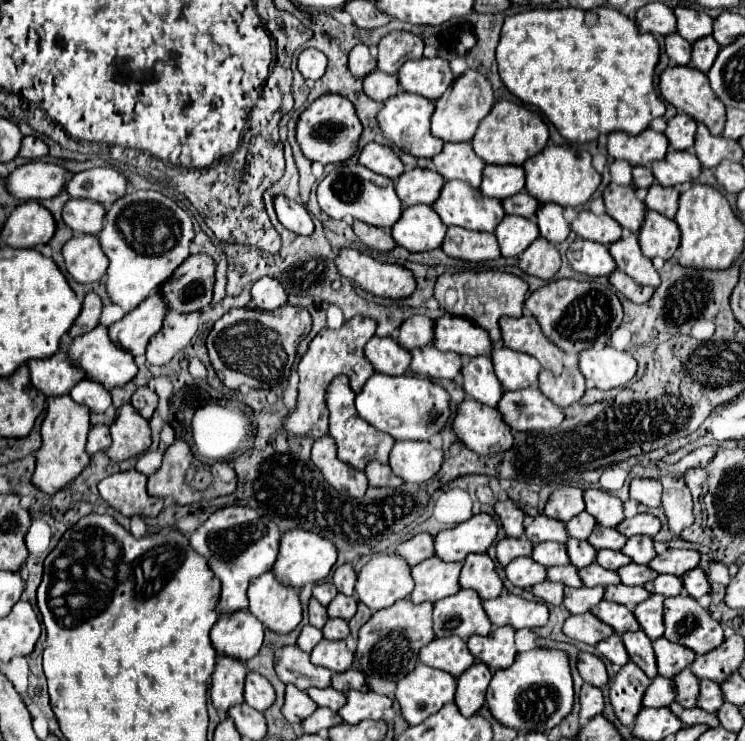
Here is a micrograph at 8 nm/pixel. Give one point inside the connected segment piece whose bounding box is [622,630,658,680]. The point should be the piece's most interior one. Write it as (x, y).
(639, 647)

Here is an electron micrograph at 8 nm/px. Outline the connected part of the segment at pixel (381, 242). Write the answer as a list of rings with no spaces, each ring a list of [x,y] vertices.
[[[354,222],[354,232],[372,250],[388,252],[388,250],[392,250],[396,246],[396,242],[392,240],[392,234],[388,230],[384,230],[384,228],[368,226],[364,222]]]

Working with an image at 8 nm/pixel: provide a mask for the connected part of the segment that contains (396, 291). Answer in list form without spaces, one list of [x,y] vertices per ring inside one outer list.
[[[352,248],[338,250],[336,268],[344,278],[352,280],[362,290],[372,292],[374,296],[380,298],[392,298],[392,300],[406,298],[416,288],[410,270],[398,264],[378,262]]]

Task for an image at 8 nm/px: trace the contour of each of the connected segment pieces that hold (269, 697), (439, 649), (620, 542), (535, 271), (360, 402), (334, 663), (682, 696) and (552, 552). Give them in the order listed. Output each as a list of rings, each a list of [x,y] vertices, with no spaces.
[[[248,672],[246,686],[244,686],[244,698],[252,708],[256,708],[258,712],[264,712],[266,708],[274,704],[274,688],[262,674]]]
[[[448,636],[448,638],[434,638],[428,646],[424,646],[420,650],[420,662],[458,678],[474,664],[474,658],[468,652],[468,646],[462,638]]]
[[[596,526],[592,530],[592,534],[588,536],[588,544],[592,544],[596,550],[602,550],[602,548],[620,550],[626,544],[626,538],[618,530],[614,530],[614,528]]]
[[[544,238],[534,240],[520,256],[520,268],[526,274],[538,276],[542,280],[550,280],[560,270],[560,266],[562,266],[562,260],[556,246],[552,246]]]
[[[376,372],[362,388],[360,394],[356,394],[356,410],[358,414],[372,424],[374,428],[394,436],[396,440],[430,440],[434,434],[440,434],[450,418],[450,394],[430,378],[416,378],[414,374],[402,374],[402,376],[386,376],[382,372]]]
[[[320,640],[310,652],[310,660],[316,666],[324,666],[332,672],[346,672],[352,666],[354,654],[346,648],[344,640]]]
[[[684,668],[680,674],[674,676],[674,686],[676,702],[680,702],[684,708],[694,708],[698,696],[698,678],[692,674],[690,668]]]
[[[540,542],[534,546],[532,550],[532,560],[550,568],[550,566],[558,566],[558,564],[570,564],[568,554],[566,554],[566,546],[558,544],[558,542]]]

